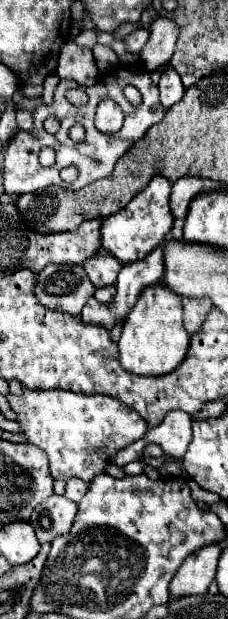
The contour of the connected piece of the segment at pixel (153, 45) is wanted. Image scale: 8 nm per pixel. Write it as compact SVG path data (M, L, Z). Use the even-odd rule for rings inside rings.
M158 17L150 25L150 39L144 45L144 49L140 51L140 59L144 61L148 71L160 69L170 63L174 45L176 45L176 37L178 37L178 25L172 19Z

